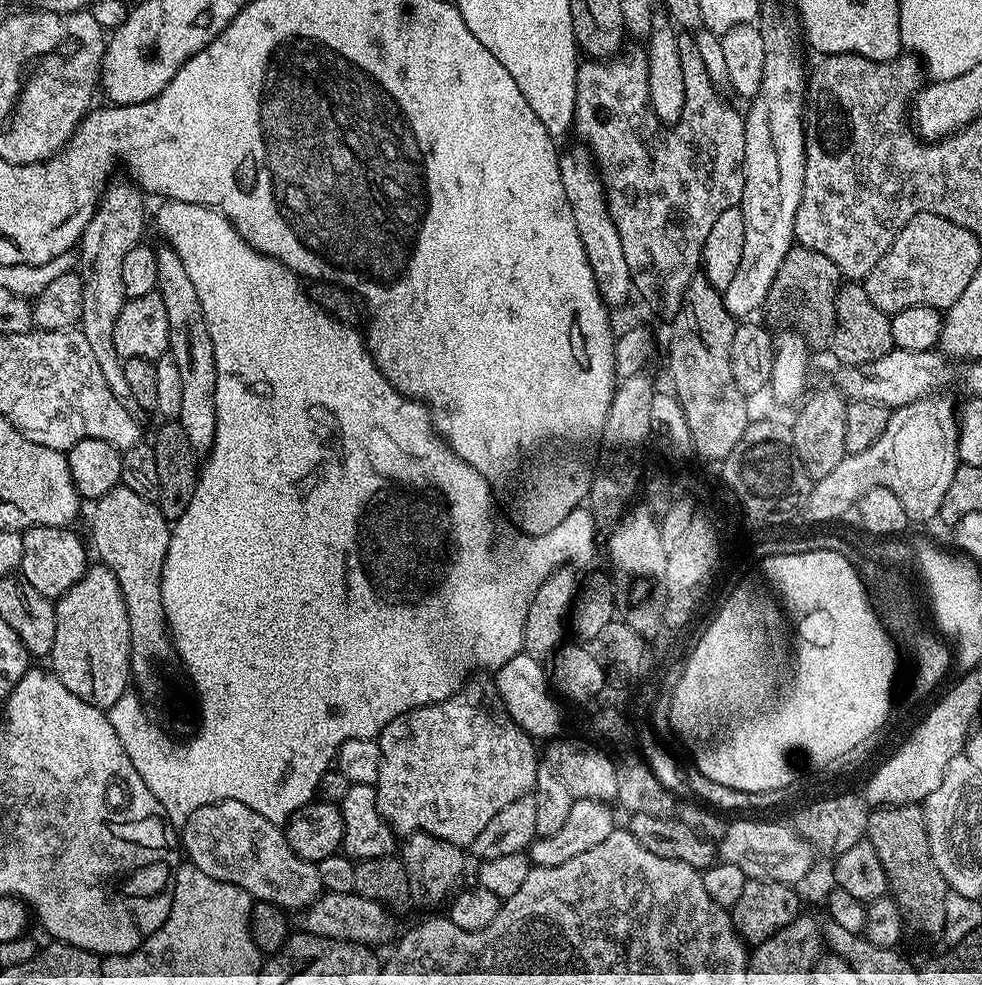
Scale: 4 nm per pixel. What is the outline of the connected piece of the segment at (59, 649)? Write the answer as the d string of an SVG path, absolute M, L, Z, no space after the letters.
M103 566L89 567L74 586L70 586L55 601L56 625L54 626L54 646L50 653L51 671L82 702L95 708L105 710L114 706L118 698L122 698L129 691L132 663L130 662L130 618L126 614L126 602L122 598L122 590L118 580L110 569Z

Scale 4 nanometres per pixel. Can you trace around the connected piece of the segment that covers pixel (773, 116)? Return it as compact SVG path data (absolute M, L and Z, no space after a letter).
M765 3L761 7L758 17L758 27L762 34L762 42L766 42L766 67L762 70L762 86L758 86L758 94L751 97L752 104L746 108L744 116L744 129L746 130L746 158L744 159L744 189L742 190L742 198L738 207L742 212L742 218L745 219L745 237L743 239L742 260L735 271L734 278L730 284L724 289L724 306L729 314L735 318L752 318L756 311L761 307L765 307L768 299L768 291L772 288L774 278L778 274L778 266L782 266L782 258L786 258L786 254L794 247L796 235L794 234L794 218L798 214L798 206L802 202L802 190L804 189L804 126L806 123L806 67L804 68L804 60L800 57L800 44L798 39L798 28L795 23L788 21L788 16L776 4Z

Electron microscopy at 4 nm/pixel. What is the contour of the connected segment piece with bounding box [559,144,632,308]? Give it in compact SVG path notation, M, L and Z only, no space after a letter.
M577 145L559 155L559 173L562 174L562 184L566 189L567 200L572 202L575 226L582 238L587 260L590 262L591 269L594 270L600 296L609 307L614 308L624 303L628 296L631 297L629 267L626 266L626 256L622 251L621 235L618 234L614 220L610 216L607 193L600 180L595 157L587 145Z

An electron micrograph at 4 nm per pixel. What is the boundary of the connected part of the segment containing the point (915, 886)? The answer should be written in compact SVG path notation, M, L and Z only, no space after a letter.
M920 804L880 806L868 817L866 837L878 850L888 887L900 908L903 923L920 936L939 937L946 921L946 900L950 893L946 878L934 866L924 810Z

